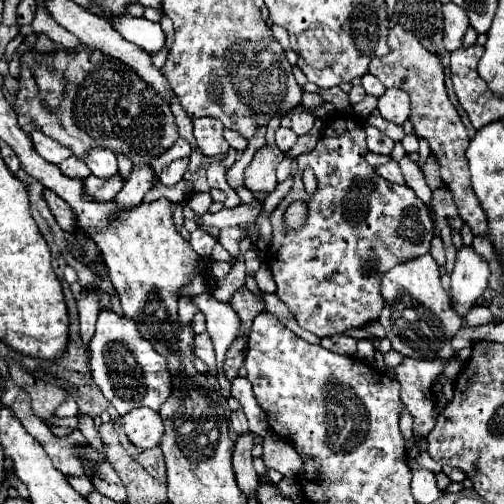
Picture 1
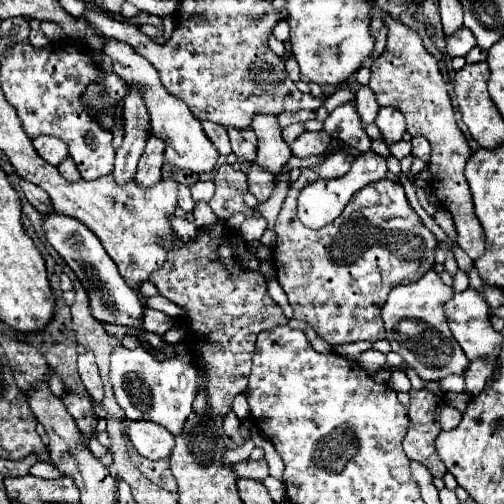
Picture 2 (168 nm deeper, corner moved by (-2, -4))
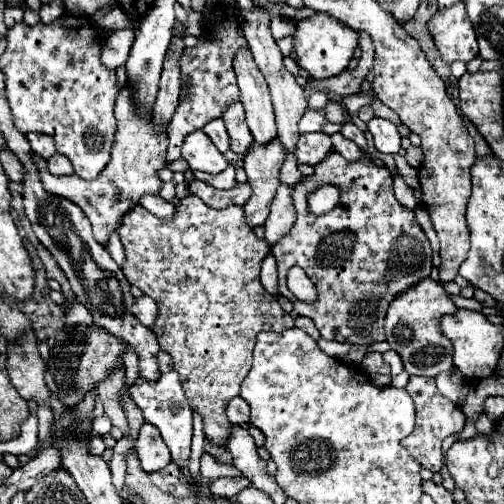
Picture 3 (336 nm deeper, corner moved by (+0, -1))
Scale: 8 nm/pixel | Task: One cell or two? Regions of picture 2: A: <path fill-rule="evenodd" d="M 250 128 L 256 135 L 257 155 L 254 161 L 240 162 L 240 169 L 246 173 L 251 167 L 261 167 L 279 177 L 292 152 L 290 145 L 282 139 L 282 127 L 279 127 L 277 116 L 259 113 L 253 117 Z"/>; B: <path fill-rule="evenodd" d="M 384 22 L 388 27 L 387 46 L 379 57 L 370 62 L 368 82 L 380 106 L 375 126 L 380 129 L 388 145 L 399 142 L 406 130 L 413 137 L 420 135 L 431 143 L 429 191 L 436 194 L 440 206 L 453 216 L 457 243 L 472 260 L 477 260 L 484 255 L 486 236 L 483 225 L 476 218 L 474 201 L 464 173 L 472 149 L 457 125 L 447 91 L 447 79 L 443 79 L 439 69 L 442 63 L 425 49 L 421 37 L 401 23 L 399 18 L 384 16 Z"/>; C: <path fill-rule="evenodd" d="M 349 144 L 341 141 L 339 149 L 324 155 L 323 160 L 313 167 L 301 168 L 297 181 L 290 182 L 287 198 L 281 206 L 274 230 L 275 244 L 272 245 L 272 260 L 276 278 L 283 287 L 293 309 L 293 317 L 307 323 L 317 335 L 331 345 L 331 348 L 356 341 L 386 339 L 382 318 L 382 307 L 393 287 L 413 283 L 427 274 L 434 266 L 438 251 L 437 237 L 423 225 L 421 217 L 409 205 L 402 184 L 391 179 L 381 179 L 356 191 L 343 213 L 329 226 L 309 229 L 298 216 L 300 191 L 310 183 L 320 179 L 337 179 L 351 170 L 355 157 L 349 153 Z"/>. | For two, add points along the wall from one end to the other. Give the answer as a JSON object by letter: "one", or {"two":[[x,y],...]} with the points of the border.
{"A":"one","B":{"two":[[380,106],[394,106],[402,114],[406,129]]},"C":"one"}

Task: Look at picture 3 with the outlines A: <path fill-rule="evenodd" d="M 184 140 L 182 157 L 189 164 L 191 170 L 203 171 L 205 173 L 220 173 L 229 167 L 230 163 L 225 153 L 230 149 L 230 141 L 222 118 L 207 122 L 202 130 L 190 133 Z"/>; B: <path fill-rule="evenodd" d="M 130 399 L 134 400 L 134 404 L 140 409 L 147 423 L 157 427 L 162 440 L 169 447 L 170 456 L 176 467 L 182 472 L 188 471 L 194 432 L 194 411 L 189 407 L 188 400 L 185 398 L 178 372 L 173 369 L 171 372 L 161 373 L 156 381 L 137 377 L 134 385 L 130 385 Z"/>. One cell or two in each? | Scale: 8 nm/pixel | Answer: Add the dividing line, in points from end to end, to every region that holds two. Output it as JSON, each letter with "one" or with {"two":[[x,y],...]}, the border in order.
{"A":{"two":[[202,130],[213,145],[224,153]]},"B":"one"}

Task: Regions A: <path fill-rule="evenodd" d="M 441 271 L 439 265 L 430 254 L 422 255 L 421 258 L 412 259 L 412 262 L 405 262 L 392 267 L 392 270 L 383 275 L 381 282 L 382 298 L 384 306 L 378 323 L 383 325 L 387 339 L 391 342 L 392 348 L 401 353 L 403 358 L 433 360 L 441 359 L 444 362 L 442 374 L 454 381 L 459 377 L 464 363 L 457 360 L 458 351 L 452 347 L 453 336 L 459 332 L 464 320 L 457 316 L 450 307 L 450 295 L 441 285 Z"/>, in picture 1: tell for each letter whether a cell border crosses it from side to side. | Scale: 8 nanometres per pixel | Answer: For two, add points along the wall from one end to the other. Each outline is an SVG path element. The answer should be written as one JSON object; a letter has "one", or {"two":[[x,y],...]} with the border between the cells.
{"A":"one"}

